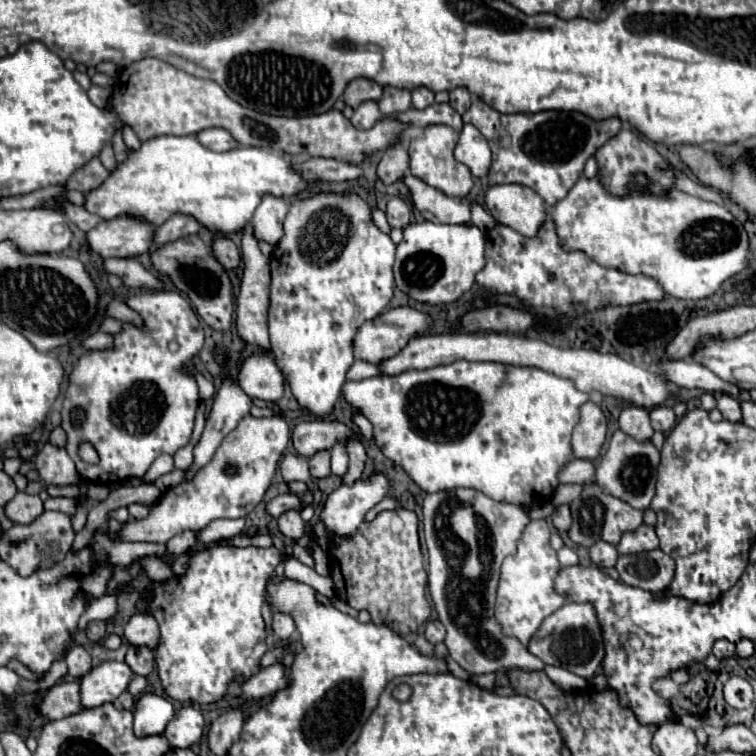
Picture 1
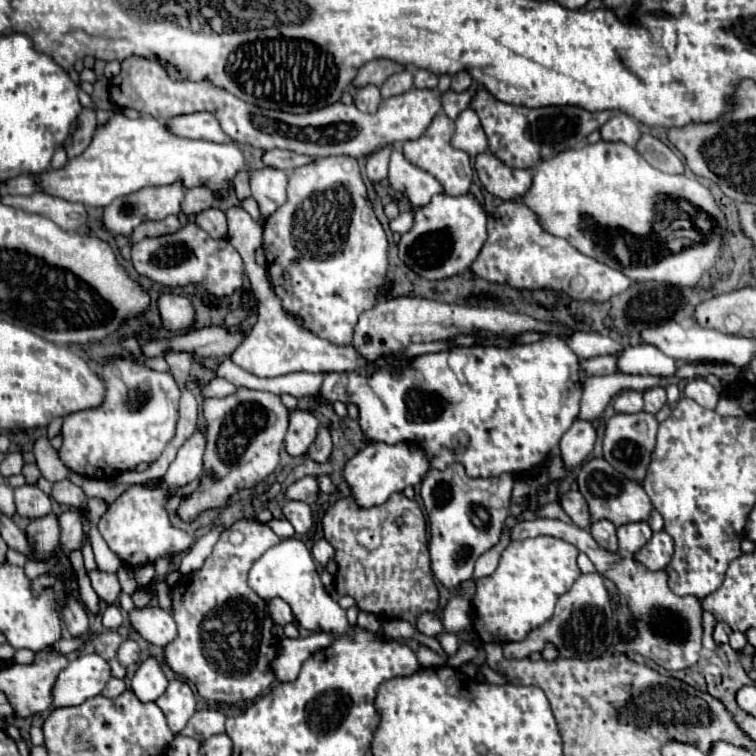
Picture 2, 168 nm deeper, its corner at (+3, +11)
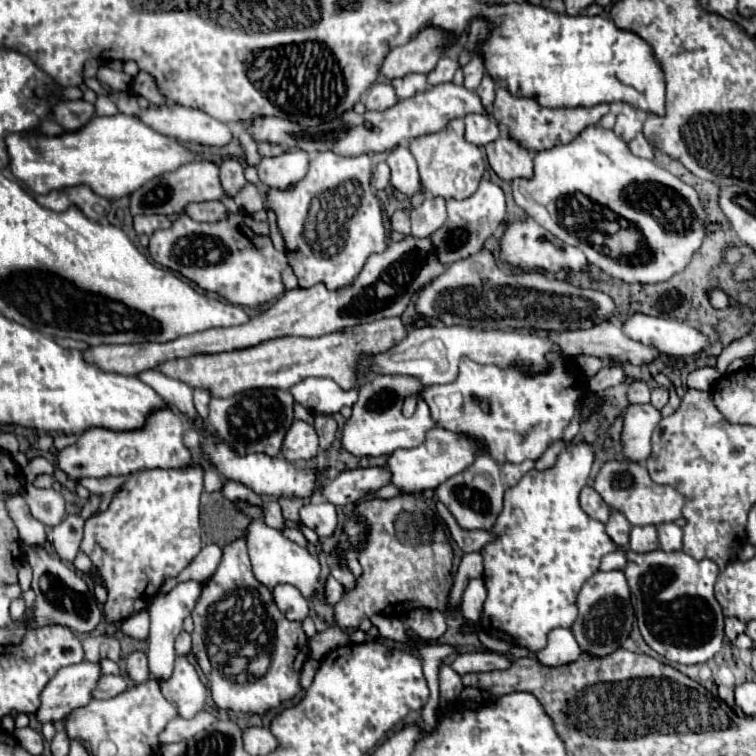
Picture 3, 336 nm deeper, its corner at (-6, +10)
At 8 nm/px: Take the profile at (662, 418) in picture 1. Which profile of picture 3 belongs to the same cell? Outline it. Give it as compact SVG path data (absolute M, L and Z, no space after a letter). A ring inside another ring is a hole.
M655 388L655 390L651 392L651 404L653 404L657 410L661 410L661 408L667 404L667 400L669 400L669 392L667 392L665 388Z

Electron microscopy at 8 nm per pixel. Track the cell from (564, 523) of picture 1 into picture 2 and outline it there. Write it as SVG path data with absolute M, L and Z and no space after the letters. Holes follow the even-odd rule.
M568 491L562 495L560 505L564 507L564 511L568 513L568 517L572 519L574 525L578 525L580 529L588 529L590 527L590 511L588 511L588 503L582 497L580 491Z

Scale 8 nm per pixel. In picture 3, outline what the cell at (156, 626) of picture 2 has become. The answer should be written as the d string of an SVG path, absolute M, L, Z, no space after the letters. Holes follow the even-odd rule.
M185 630L175 638L175 652L177 652L179 656L191 652L191 634L187 634Z

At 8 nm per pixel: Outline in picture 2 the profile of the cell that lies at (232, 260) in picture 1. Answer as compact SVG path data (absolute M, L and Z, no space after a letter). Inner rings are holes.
M204 209L194 215L196 225L200 225L210 237L226 237L228 227L226 227L226 215L220 209Z

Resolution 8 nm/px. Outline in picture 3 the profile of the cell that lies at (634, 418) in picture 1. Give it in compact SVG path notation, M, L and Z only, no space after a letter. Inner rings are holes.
M633 382L627 392L629 404L649 404L649 394L651 390L643 382Z

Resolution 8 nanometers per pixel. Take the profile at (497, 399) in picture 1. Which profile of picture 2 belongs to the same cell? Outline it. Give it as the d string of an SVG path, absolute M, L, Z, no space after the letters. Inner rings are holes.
M542 337L536 343L530 345L516 345L516 347L454 347L450 351L444 353L428 353L428 355L420 355L412 361L412 365L408 369L404 369L402 377L396 379L392 377L392 369L376 369L370 377L366 377L364 373L328 373L322 381L322 387L318 389L316 395L312 395L312 399L316 399L318 403L326 403L332 405L334 401L342 401L342 403L356 403L360 409L360 427L362 433L372 439L372 441L382 441L382 443L396 443L396 441L416 441L418 445L424 445L424 451L428 453L428 457L432 457L432 467L434 469L444 469L444 465L450 465L452 461L460 461L468 473L472 473L472 477L498 477L500 473L512 473L512 475L526 475L526 471L544 465L546 457L556 451L562 435L570 429L570 425L574 423L574 419L578 417L580 411L580 397L582 397L582 387L580 387L580 361L574 355L574 351L566 345L564 339L560 337Z

